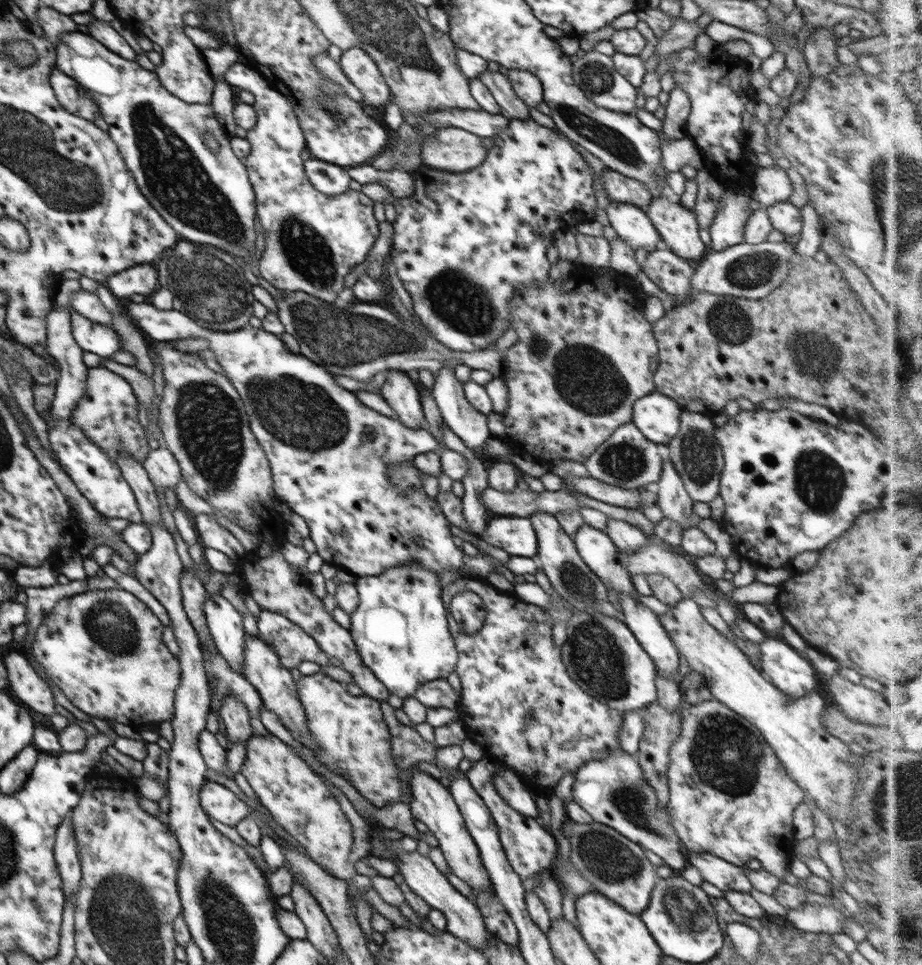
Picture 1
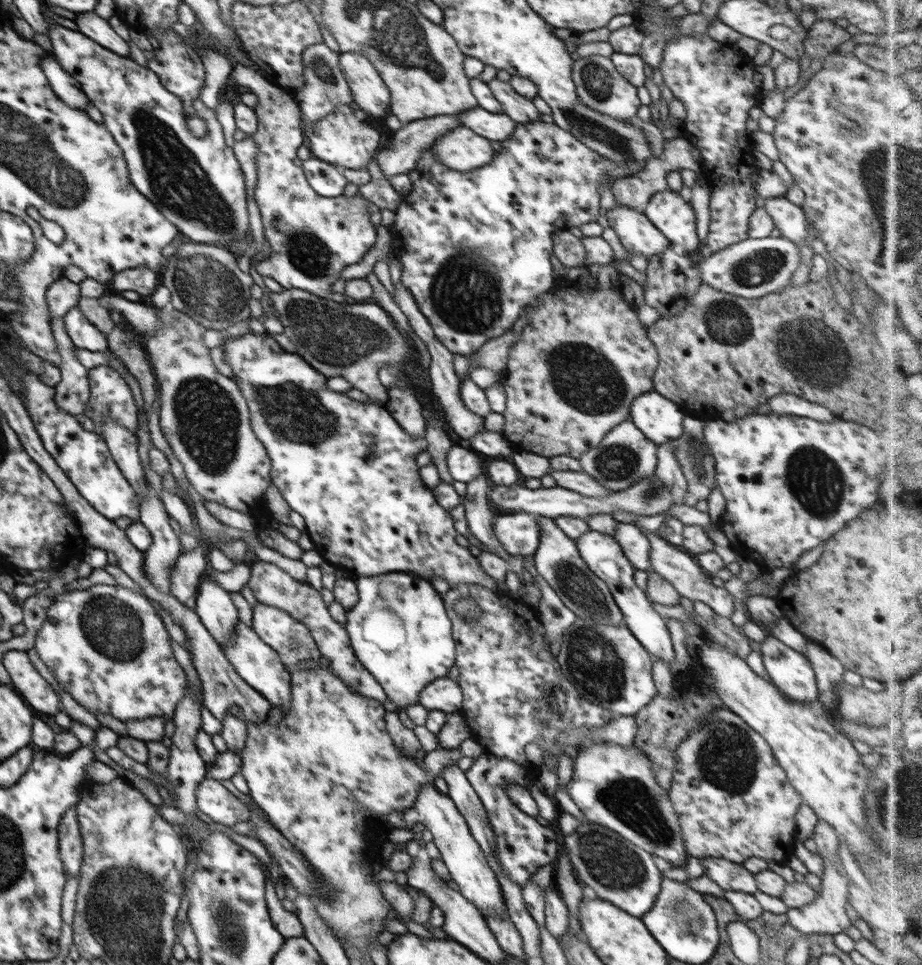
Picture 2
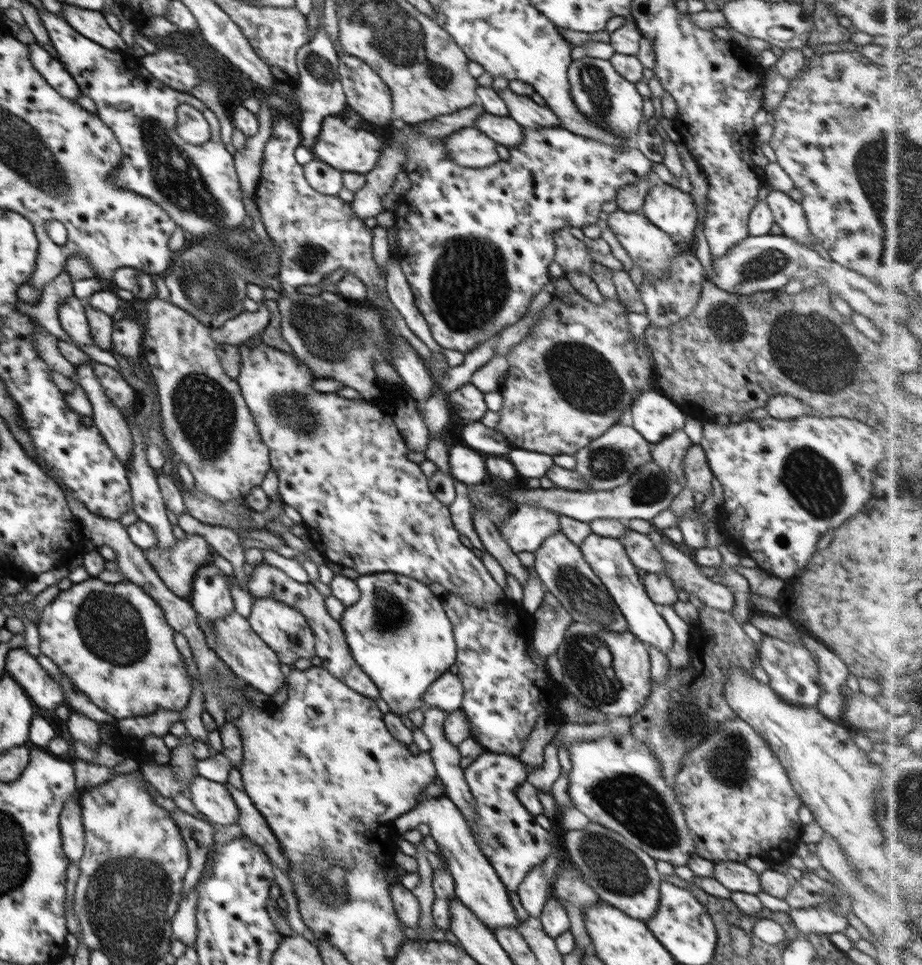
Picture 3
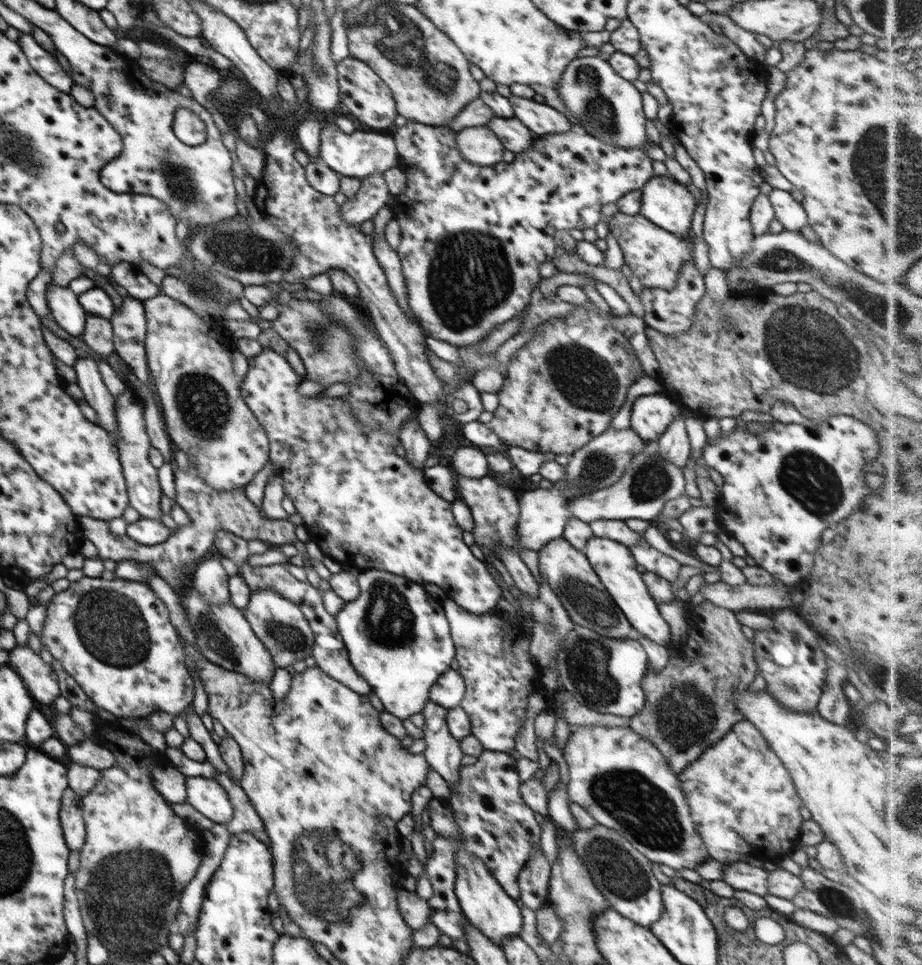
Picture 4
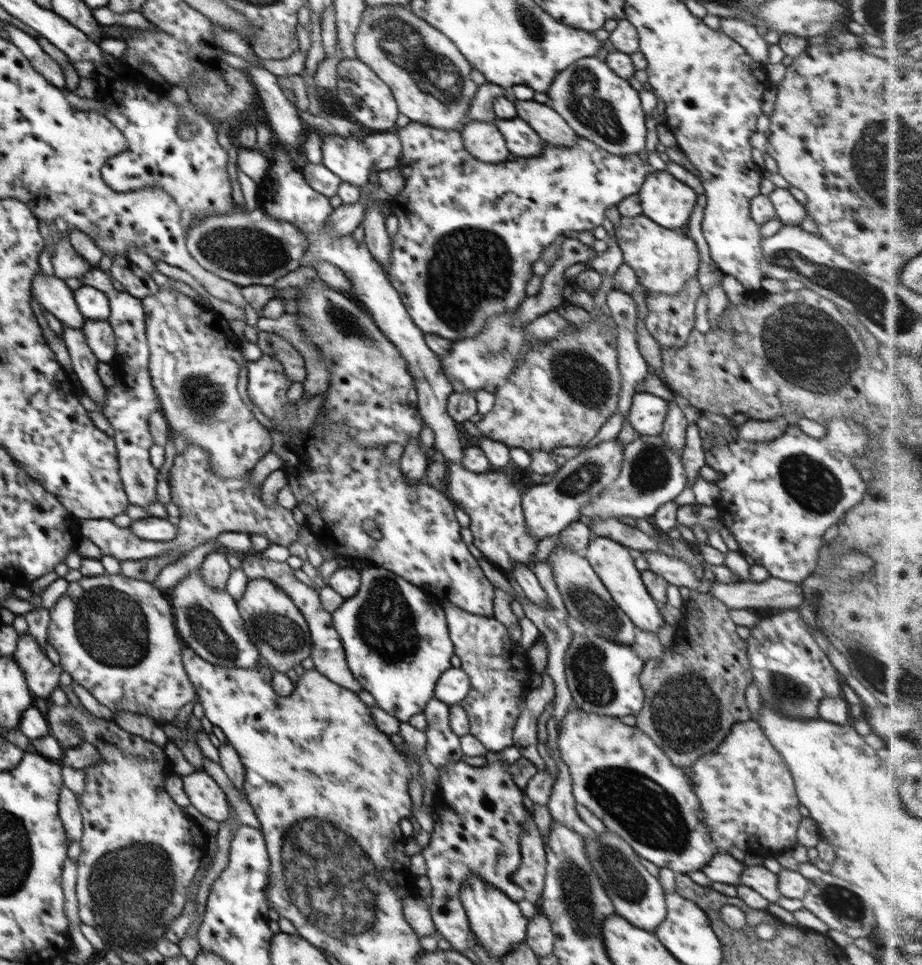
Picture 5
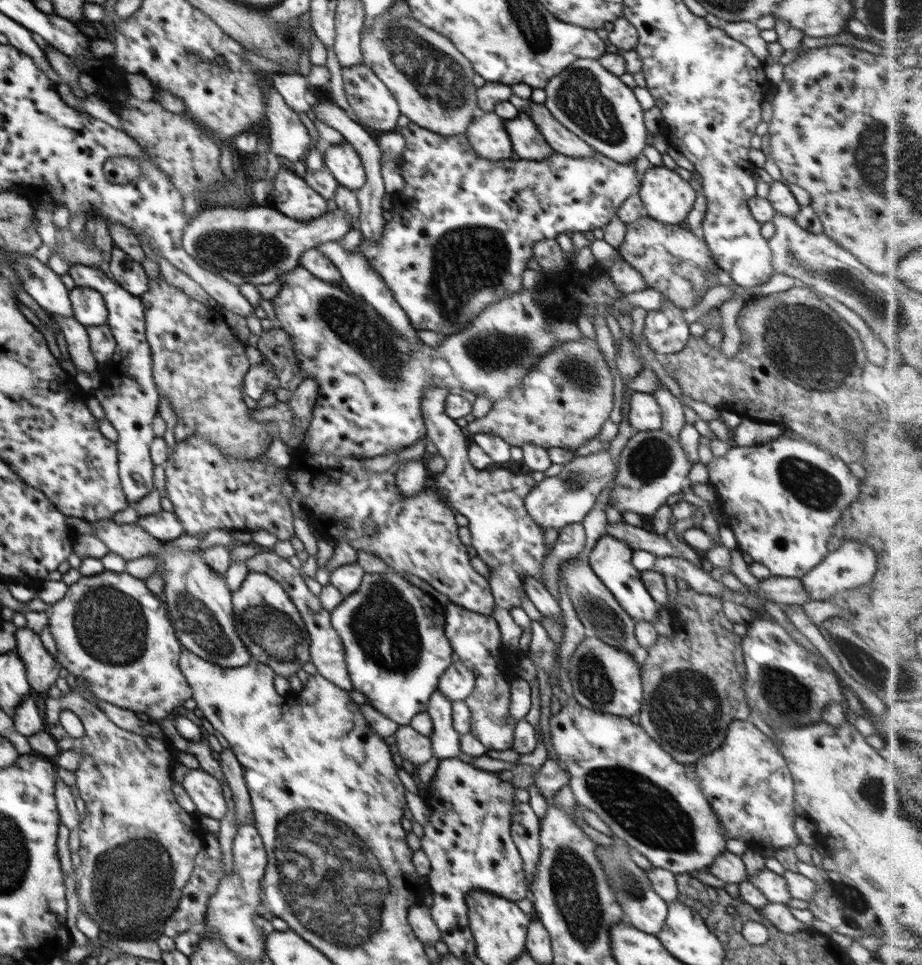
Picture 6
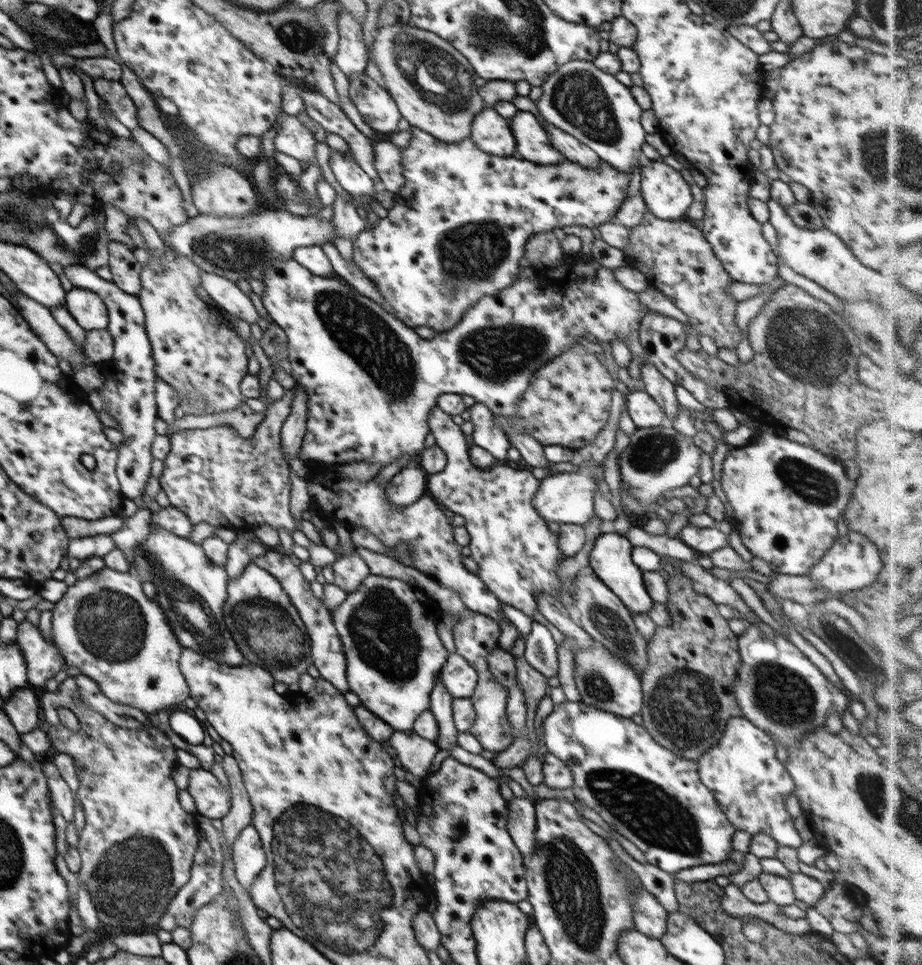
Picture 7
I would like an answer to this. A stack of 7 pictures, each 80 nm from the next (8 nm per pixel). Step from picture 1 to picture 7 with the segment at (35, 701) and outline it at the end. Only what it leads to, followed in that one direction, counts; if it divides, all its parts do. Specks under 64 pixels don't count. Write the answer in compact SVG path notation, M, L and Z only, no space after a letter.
M27 619L18 624L15 642L24 655L28 667L27 681L32 686L46 686L48 680L54 678L65 664L55 643L46 641L38 626Z

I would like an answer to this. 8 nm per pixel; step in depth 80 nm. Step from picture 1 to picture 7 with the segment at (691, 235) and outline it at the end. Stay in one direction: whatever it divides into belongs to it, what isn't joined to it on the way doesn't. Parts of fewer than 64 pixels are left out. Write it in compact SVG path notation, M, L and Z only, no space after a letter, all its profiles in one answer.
M663 160L650 161L650 165L642 167L640 195L646 203L648 212L662 220L677 220L685 216L693 201L691 185L688 184L680 175L680 171L670 167Z

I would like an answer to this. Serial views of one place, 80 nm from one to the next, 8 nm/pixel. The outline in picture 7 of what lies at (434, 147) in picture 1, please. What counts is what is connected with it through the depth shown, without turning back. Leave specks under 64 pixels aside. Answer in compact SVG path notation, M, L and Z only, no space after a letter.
M485 108L473 121L471 139L482 152L492 156L512 156L516 141L510 128L510 120L497 114L493 108Z

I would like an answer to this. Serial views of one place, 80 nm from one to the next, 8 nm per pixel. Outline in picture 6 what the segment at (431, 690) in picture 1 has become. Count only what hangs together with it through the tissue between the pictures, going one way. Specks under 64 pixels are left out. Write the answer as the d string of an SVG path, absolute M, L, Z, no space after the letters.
M459 660L442 673L437 690L452 701L465 701L473 691L474 685L474 673Z

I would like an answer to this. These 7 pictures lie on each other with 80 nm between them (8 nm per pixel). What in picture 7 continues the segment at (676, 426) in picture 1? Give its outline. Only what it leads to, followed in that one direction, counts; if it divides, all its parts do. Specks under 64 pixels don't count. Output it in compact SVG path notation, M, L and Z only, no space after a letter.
M644 389L627 391L625 406L638 429L654 428L666 423L662 407Z

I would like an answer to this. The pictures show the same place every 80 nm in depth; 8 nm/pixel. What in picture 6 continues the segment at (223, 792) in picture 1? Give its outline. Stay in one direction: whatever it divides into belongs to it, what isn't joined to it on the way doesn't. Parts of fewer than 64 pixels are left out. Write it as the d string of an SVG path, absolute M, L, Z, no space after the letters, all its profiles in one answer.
M198 768L191 769L184 776L181 785L195 804L196 810L206 818L224 818L228 807L222 793L222 784L210 773Z

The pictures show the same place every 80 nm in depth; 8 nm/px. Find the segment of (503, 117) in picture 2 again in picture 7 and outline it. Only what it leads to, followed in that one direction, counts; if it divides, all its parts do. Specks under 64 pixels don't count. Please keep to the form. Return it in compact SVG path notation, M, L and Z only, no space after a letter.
M519 111L510 120L510 128L516 141L516 150L523 159L541 165L556 164L566 159L552 146L547 132L534 114Z

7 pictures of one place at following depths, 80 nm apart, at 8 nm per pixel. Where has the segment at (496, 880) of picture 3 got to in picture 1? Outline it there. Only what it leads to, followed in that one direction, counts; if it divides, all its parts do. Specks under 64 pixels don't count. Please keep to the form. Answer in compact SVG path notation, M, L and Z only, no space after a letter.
M413 766L410 770L409 786L411 787L411 814L414 820L424 822L439 842L439 848L443 852L450 872L461 878L472 888L472 892L477 895L478 891L484 891L490 896L494 895L489 880L489 873L483 865L476 841L468 832L464 817L455 803L449 787L444 787L442 783L429 773Z

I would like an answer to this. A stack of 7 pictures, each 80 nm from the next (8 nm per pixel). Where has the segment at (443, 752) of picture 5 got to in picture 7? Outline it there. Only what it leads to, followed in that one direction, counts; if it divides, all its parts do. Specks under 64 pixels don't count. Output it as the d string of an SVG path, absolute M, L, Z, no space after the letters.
M437 678L437 683L430 693L430 712L436 717L440 736L435 745L439 750L452 750L457 745L456 735L458 730L453 721L453 696L445 689L441 678Z

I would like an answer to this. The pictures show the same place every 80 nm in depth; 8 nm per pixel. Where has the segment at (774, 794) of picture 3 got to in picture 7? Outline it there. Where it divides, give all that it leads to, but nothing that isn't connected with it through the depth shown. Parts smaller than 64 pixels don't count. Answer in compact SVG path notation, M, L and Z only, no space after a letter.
M746 717L729 718L718 745L710 747L696 760L699 777L735 830L744 830L752 836L763 832L779 846L797 849L803 840L785 805L786 799L795 790L795 784L785 765L776 757L774 744L767 732Z

